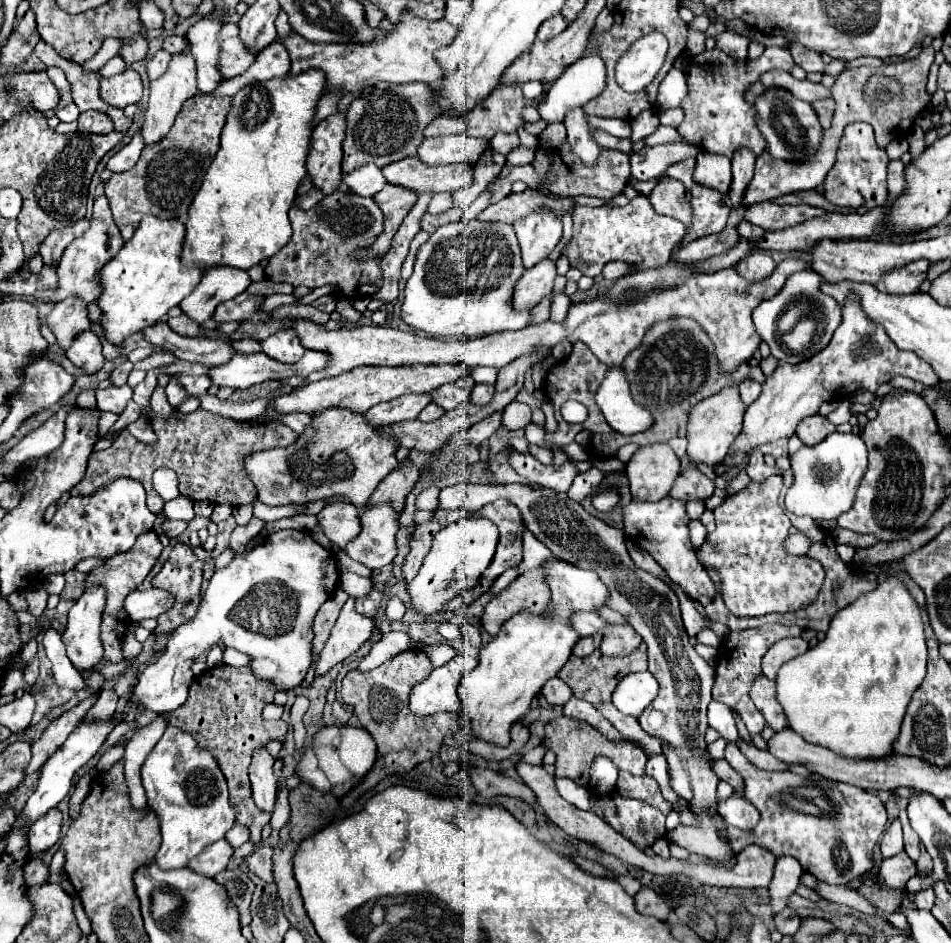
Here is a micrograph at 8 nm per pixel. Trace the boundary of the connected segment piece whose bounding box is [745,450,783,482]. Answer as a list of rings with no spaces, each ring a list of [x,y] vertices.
[[[751,450],[745,472],[749,474],[749,478],[751,478],[753,482],[763,482],[765,478],[769,478],[771,475],[783,474],[776,468],[769,468],[769,466],[765,466],[765,462],[763,462],[763,454],[761,454],[759,450]]]

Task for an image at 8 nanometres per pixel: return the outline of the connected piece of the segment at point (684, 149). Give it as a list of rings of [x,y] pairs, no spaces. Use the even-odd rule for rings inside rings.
[[[663,144],[663,146],[645,146],[641,152],[631,154],[631,178],[633,180],[657,180],[665,174],[669,164],[679,162],[687,154],[697,156],[695,146],[687,144]]]

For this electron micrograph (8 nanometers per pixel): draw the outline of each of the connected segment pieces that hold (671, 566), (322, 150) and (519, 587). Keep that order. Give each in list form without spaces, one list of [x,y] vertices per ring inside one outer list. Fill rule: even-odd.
[[[667,496],[655,504],[633,500],[629,506],[623,508],[623,524],[625,524],[627,538],[633,544],[647,550],[655,558],[655,562],[669,574],[669,578],[681,586],[681,590],[687,596],[701,602],[703,606],[707,602],[711,602],[711,594],[715,592],[713,582],[711,582],[707,570],[697,560],[697,552],[689,540],[689,528],[687,528],[689,516],[685,512],[685,502],[679,502],[671,496]]]
[[[333,114],[321,124],[317,124],[311,136],[305,166],[313,186],[321,190],[325,196],[335,192],[341,184],[343,134],[345,134],[345,114]]]
[[[535,568],[515,578],[503,592],[491,598],[481,616],[481,626],[489,636],[497,636],[503,622],[519,612],[539,614],[549,602],[549,586],[543,582],[543,570]]]

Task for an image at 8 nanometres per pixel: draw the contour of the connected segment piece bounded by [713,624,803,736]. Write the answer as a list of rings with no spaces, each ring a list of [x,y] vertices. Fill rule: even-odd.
[[[765,624],[761,628],[753,628],[753,630],[743,630],[743,632],[731,632],[729,638],[721,644],[719,650],[719,658],[721,662],[715,668],[715,686],[713,686],[713,700],[721,700],[725,702],[729,708],[735,708],[741,718],[747,724],[749,734],[761,734],[765,722],[763,722],[763,714],[759,714],[759,710],[755,710],[751,698],[749,698],[749,688],[751,682],[757,674],[761,674],[761,658],[767,652],[767,648],[777,642],[779,638],[789,638],[789,636],[801,636],[801,628],[799,626],[783,626],[783,624]]]

